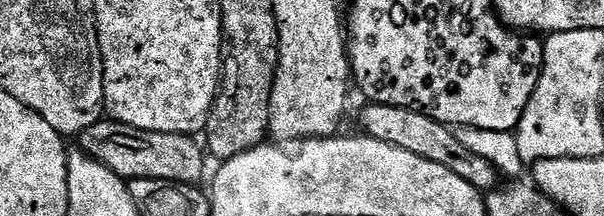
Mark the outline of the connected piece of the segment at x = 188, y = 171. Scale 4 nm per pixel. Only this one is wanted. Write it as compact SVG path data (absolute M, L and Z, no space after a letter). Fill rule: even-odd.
M102 120L91 124L91 128L80 134L79 146L99 164L111 168L111 172L126 180L158 178L197 184L202 181L200 178L205 174L206 151L196 137L187 134L147 132L139 128L131 128L122 122Z

